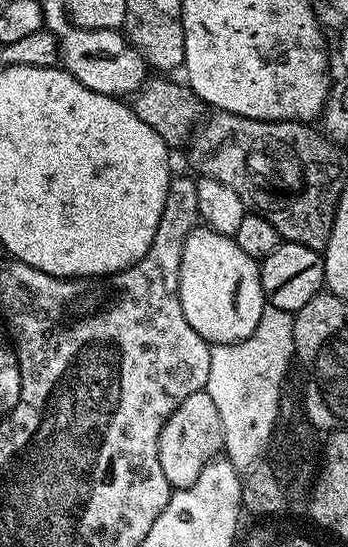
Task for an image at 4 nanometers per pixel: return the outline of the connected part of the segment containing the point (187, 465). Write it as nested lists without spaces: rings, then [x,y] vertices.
[[[205,391],[191,394],[183,400],[167,418],[163,430],[159,434],[159,466],[163,466],[163,474],[167,477],[170,489],[186,488],[194,484],[203,474],[203,470],[212,460],[218,459],[219,453],[225,447],[223,438],[223,422],[219,418],[219,409],[211,402],[211,394]]]

